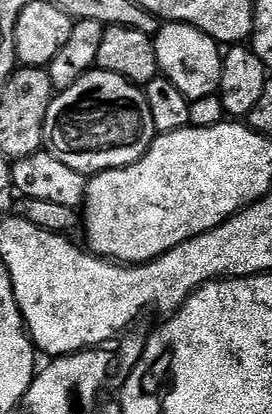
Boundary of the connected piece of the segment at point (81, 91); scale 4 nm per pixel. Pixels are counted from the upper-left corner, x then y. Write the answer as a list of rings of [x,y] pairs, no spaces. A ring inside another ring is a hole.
[[[92,70],[73,82],[69,90],[58,93],[52,99],[45,114],[43,148],[51,152],[57,162],[65,162],[65,166],[84,174],[94,174],[124,168],[137,162],[147,153],[156,135],[153,117],[149,114],[149,102],[143,97],[143,88],[130,84],[128,80],[112,72]]]

